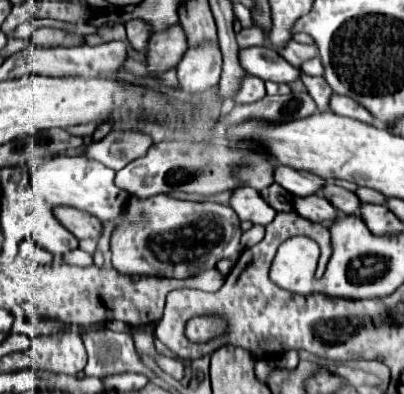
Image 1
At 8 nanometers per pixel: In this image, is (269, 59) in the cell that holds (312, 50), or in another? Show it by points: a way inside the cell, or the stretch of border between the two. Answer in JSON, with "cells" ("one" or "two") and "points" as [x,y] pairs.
{"cells":"two","points":[[277,50],[290,65],[300,69]]}

